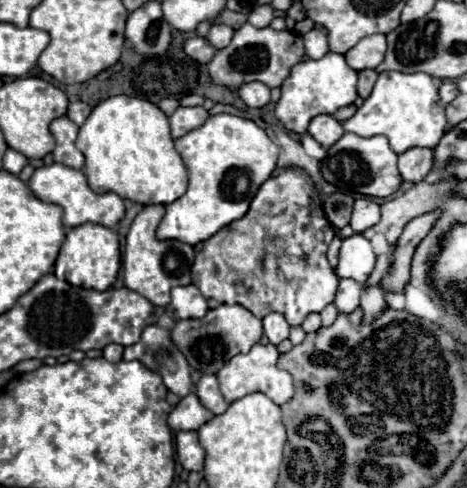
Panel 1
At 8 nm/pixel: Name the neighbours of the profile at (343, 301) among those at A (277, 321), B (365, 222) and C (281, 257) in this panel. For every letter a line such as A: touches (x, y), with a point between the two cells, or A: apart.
A: apart
B: apart
C: touches (336, 290)

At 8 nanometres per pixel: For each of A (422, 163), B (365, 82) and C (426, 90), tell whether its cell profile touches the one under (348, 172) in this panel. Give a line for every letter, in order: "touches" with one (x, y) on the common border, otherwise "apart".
A: touches (398, 169)
B: apart
C: touches (375, 135)

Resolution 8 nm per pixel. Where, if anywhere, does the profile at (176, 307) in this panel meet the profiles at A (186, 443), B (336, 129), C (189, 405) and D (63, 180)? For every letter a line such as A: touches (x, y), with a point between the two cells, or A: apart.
A: apart
B: apart
C: apart
D: apart

